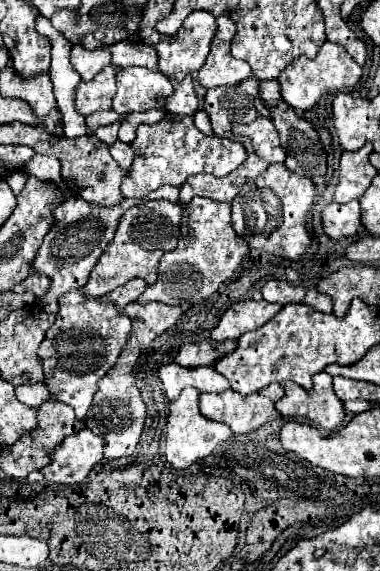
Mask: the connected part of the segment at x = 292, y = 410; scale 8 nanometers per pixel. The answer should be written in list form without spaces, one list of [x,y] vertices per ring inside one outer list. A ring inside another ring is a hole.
[[[327,372],[313,376],[313,388],[305,390],[295,382],[283,384],[285,394],[275,408],[285,420],[315,424],[323,430],[337,430],[343,424],[343,404],[333,392],[333,378]]]

